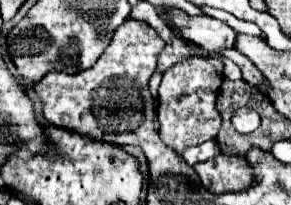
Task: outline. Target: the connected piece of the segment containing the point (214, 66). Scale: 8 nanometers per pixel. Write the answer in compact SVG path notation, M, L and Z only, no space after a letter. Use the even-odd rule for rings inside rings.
M193 57L177 63L163 73L159 87L159 133L167 147L181 153L189 145L199 145L203 141L215 139L221 129L221 115L215 109L215 101L223 83L223 61L217 57Z

